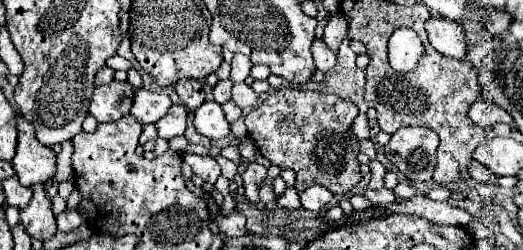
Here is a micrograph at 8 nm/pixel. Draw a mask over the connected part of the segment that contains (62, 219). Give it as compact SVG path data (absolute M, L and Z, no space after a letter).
M79 208L63 210L63 212L57 216L57 228L59 228L61 232L71 232L71 230L79 228L83 222L85 222L85 216L81 214Z

